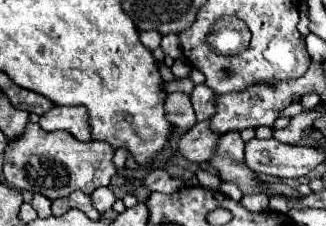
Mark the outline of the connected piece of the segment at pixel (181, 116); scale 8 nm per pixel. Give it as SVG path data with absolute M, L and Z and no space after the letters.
M185 93L167 95L167 99L165 99L165 115L167 115L167 121L173 127L179 127L179 129L191 129L197 123L191 99Z

